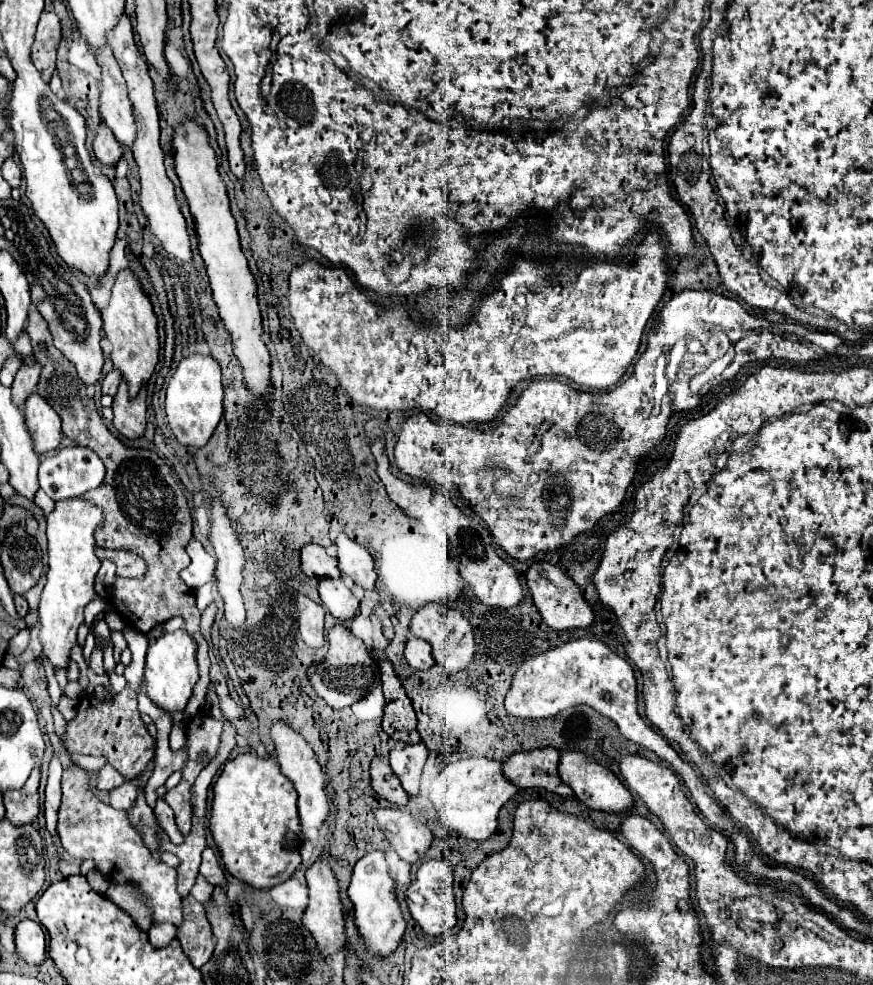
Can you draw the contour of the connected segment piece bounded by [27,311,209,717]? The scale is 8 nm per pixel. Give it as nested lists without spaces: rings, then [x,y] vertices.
[[[29,311],[27,335],[33,345],[33,355],[43,363],[41,379],[37,383],[37,393],[43,395],[49,405],[59,413],[63,421],[63,435],[81,447],[91,447],[97,457],[103,461],[107,473],[95,491],[89,491],[85,499],[95,501],[105,511],[103,527],[95,533],[95,541],[103,549],[131,551],[147,563],[147,573],[137,579],[115,577],[113,583],[113,605],[127,627],[137,627],[141,633],[149,633],[155,625],[181,615],[187,623],[187,633],[197,639],[197,663],[199,663],[199,683],[195,685],[195,695],[191,695],[185,715],[193,717],[205,705],[205,693],[209,685],[209,655],[207,641],[199,631],[199,609],[195,607],[195,593],[189,593],[189,587],[181,579],[181,571],[191,563],[185,547],[193,539],[191,533],[191,511],[187,499],[179,487],[179,481],[173,477],[173,469],[149,449],[125,447],[103,423],[97,413],[93,397],[87,393],[87,385],[79,379],[73,363],[55,349],[53,337],[45,319],[39,311]]]

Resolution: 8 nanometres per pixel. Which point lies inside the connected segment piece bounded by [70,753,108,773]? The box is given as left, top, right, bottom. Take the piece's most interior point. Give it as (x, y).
(91, 764)

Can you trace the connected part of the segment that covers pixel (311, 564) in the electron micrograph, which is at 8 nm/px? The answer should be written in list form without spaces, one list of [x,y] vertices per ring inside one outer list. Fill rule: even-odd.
[[[303,545],[301,547],[301,569],[309,577],[339,577],[337,559],[329,557],[321,545]]]

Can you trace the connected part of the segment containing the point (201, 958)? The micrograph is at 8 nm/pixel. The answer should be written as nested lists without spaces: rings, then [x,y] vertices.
[[[191,895],[183,899],[183,927],[177,929],[177,939],[193,967],[203,967],[213,953],[213,933],[205,915],[205,907]]]

